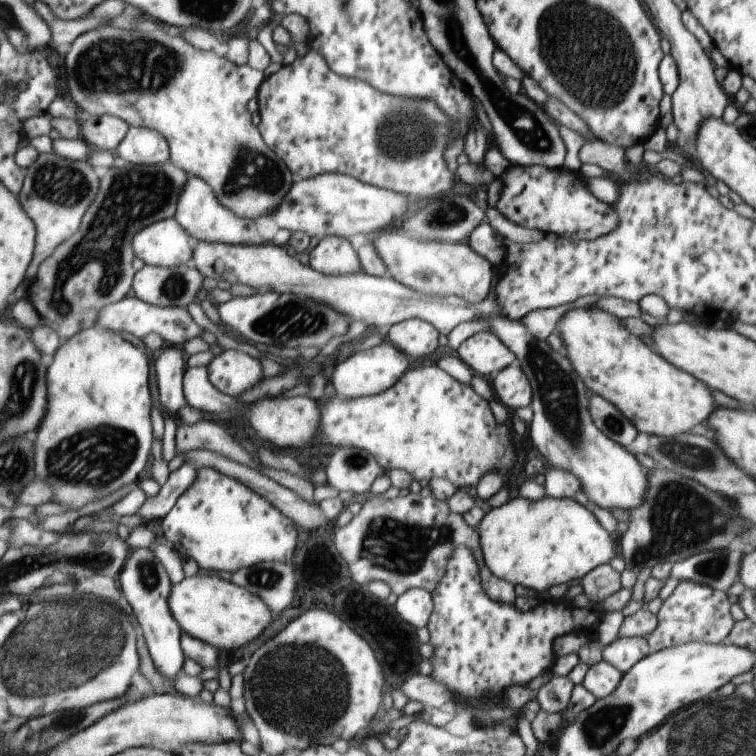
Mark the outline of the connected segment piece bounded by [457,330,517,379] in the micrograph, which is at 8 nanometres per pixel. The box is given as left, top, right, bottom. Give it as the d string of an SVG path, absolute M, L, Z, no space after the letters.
M483 330L467 339L458 348L459 358L473 371L474 374L491 379L493 375L504 371L504 368L514 362L514 353L495 334Z

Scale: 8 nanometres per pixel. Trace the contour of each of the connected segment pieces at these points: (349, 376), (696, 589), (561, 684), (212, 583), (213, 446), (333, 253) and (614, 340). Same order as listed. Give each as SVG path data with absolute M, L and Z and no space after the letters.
M386 339L378 347L357 352L342 362L337 361L337 364L333 365L331 391L336 392L341 399L378 395L395 387L408 370L408 366L408 358Z
M680 581L674 593L664 600L657 614L657 626L646 640L652 651L695 641L719 644L726 639L734 624L728 594L699 583Z
M559 675L551 678L535 694L541 711L563 714L568 707L574 686L570 678Z
M201 571L173 588L172 612L176 620L180 621L183 632L222 650L236 650L260 638L272 620L272 612L262 602L261 596L231 580L222 580L217 572L214 573L216 576L210 574L211 572Z
M202 418L192 426L181 422L178 422L178 426L175 437L176 455L168 465L170 473L180 470L186 463L185 454L197 449L209 449L252 468L256 467L254 456L250 454L250 450L242 442L238 442L232 436L232 432L228 432L222 424Z
M329 235L310 248L310 267L324 275L358 273L361 264L346 237Z
M594 308L570 310L561 319L560 332L563 350L568 352L584 385L614 404L640 433L686 435L716 410L708 385L658 356L608 312Z

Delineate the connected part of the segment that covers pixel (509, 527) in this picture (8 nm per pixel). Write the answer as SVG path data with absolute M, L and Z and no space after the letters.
M523 497L512 498L504 505L491 509L476 527L479 534L479 544L482 546L487 568L511 585L521 585L533 592L542 592L554 584L578 580L595 571L596 566L604 565L614 558L614 540L600 526L590 510L580 505L574 498L558 499L555 497L542 498L532 501Z

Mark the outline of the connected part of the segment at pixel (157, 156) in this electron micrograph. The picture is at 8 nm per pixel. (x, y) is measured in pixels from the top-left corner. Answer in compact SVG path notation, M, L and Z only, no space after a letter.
M132 127L115 154L136 165L165 164L171 160L171 142L158 130Z

